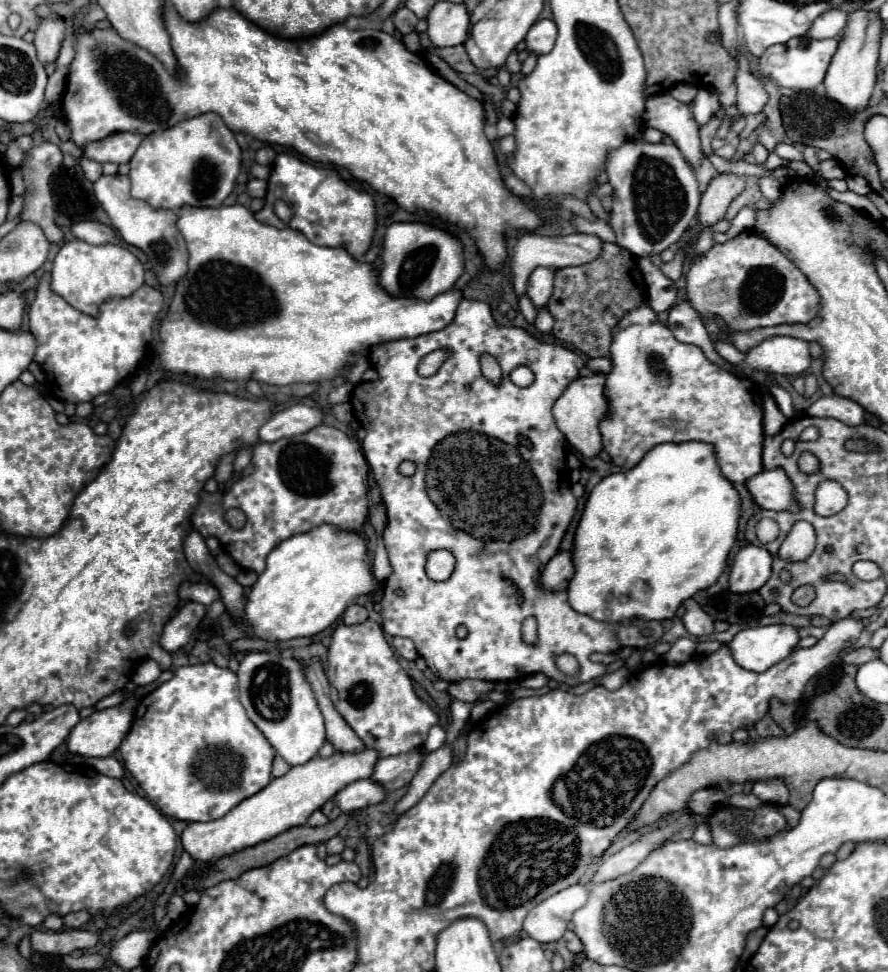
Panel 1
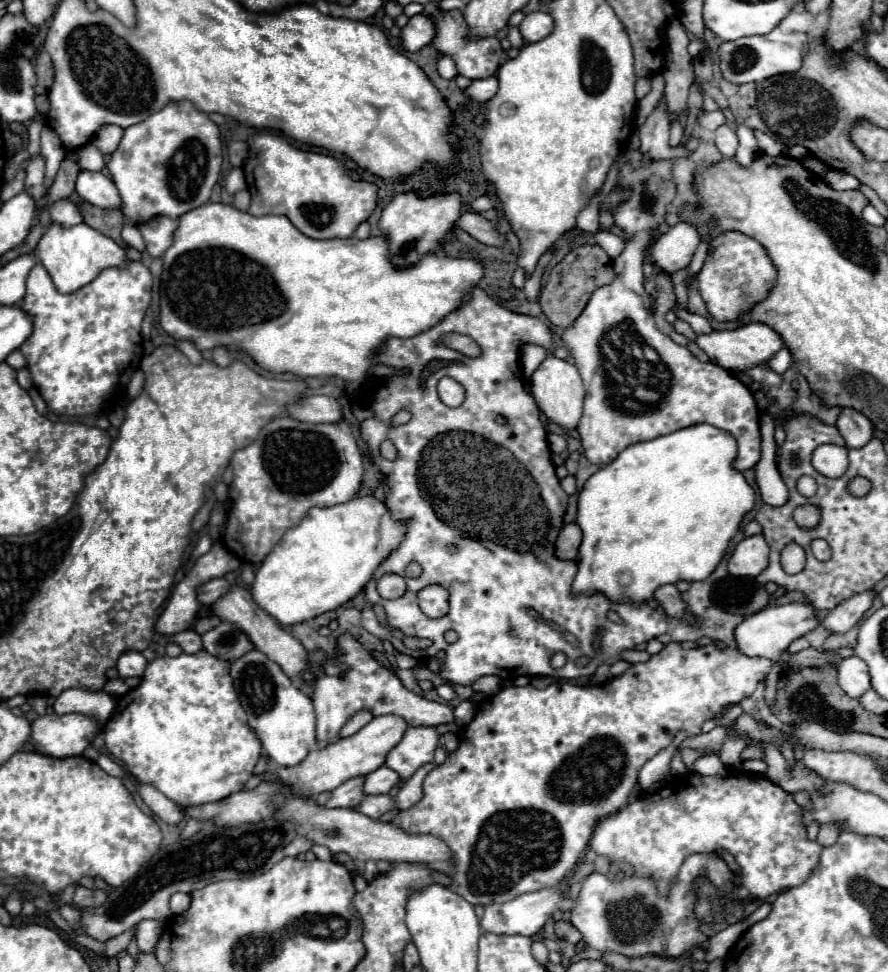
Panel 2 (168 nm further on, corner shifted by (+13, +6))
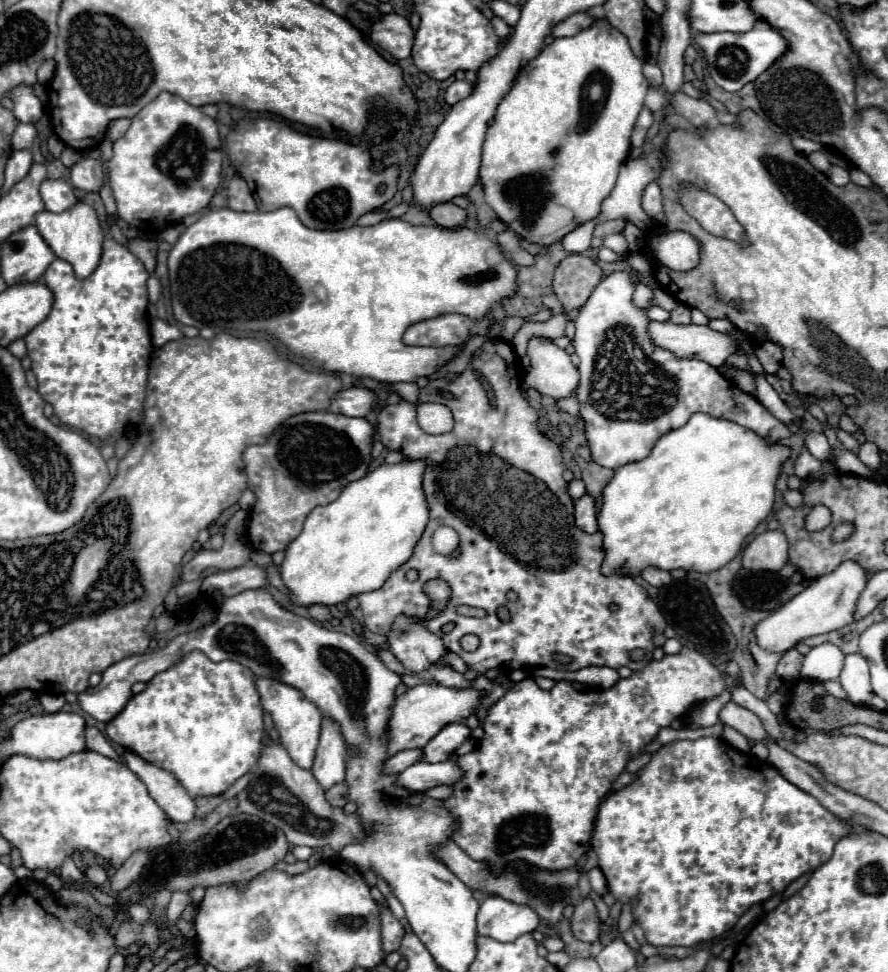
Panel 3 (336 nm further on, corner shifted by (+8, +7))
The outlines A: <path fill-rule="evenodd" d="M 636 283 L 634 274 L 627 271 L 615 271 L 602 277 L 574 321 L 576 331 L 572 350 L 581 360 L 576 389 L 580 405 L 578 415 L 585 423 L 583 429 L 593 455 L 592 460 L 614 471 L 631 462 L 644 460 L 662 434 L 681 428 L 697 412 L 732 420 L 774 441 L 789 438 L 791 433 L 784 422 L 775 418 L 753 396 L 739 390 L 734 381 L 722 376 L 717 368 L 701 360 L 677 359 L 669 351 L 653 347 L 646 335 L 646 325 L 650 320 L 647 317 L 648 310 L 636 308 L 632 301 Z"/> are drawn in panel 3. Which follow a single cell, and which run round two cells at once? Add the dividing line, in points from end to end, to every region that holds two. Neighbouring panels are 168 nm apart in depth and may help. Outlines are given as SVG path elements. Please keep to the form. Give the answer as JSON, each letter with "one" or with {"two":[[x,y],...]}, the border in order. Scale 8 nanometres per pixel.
{"A":"one"}

